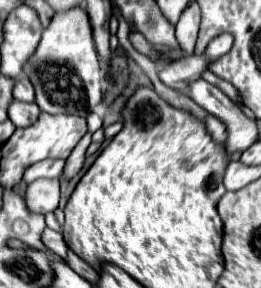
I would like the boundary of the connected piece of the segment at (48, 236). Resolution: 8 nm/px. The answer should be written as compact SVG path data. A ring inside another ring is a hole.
M45 228L43 232L43 244L51 250L51 252L57 252L59 256L67 256L67 246L65 246L65 240L61 236L61 232L55 232L51 228Z

